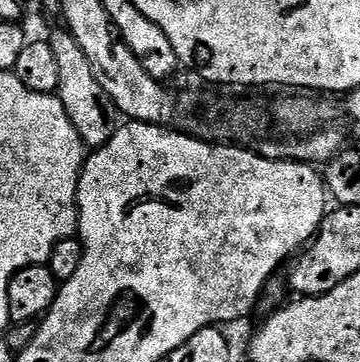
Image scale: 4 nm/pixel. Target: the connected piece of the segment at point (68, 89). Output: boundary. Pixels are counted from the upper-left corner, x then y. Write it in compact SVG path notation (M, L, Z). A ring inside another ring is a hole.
M60 28L53 35L48 35L51 52L55 52L55 61L59 68L59 88L56 96L63 104L75 132L86 147L105 146L111 136L115 136L119 125L117 105L103 92L99 80L95 80L95 72L91 69L91 60L87 60L83 48L79 48L79 40L69 34L68 29ZM118 118L118 119L117 119Z

